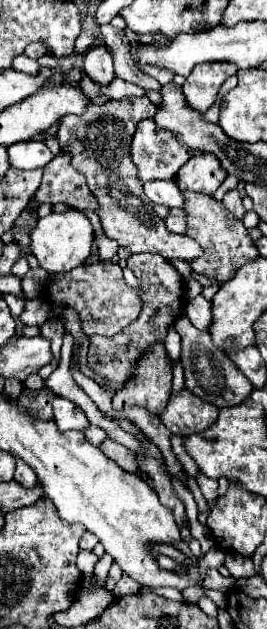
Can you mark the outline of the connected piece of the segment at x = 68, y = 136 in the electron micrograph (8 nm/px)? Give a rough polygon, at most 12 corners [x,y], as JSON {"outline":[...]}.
{"outline":[[147,96],[65,116],[57,138],[107,238],[189,262],[203,248],[151,208],[129,144]]}

